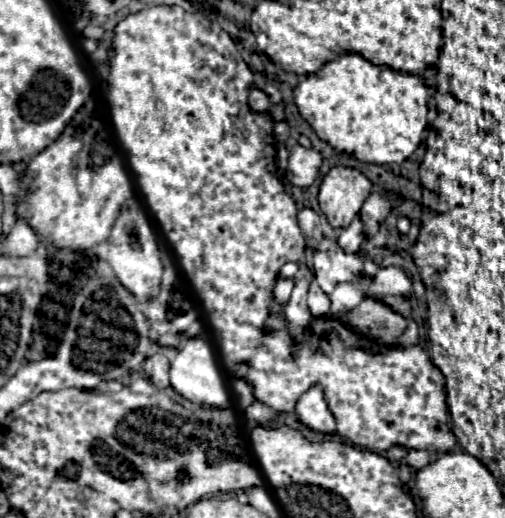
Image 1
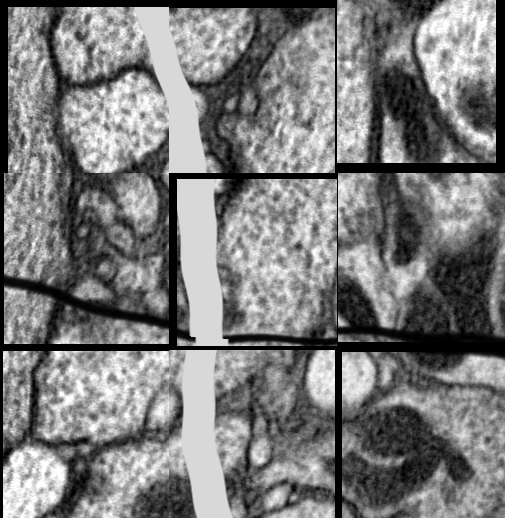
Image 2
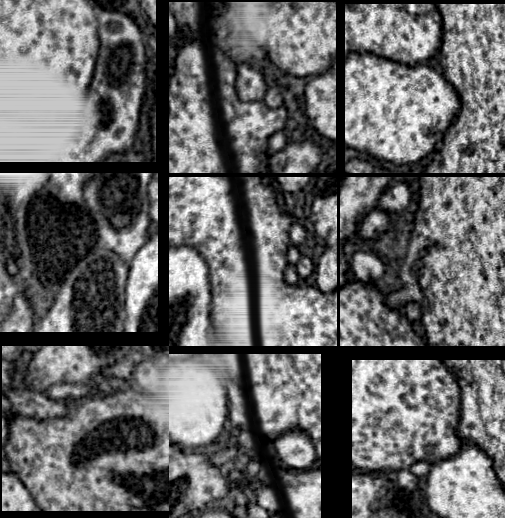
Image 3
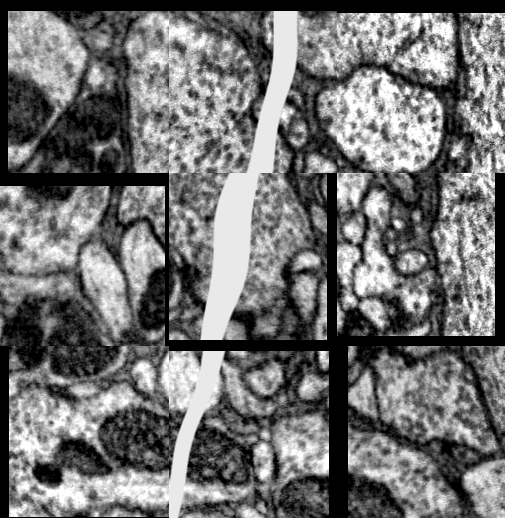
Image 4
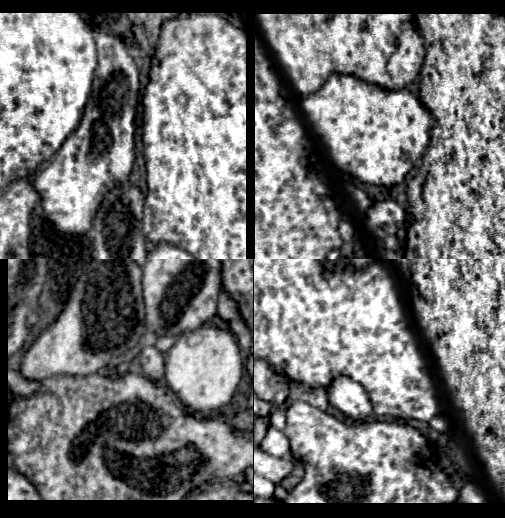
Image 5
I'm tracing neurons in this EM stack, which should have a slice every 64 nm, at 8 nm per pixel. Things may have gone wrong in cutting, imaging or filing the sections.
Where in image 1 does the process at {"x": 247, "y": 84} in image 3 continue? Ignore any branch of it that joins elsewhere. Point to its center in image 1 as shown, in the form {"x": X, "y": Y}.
{"x": 259, "y": 103}

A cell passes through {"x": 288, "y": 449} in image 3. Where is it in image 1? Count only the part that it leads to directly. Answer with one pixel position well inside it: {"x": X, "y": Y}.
{"x": 312, "y": 409}

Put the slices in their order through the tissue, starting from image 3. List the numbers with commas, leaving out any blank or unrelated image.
3, 5, 2, 1, 4

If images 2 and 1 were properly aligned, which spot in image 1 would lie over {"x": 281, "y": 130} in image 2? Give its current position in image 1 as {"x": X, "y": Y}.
{"x": 222, "y": 122}

